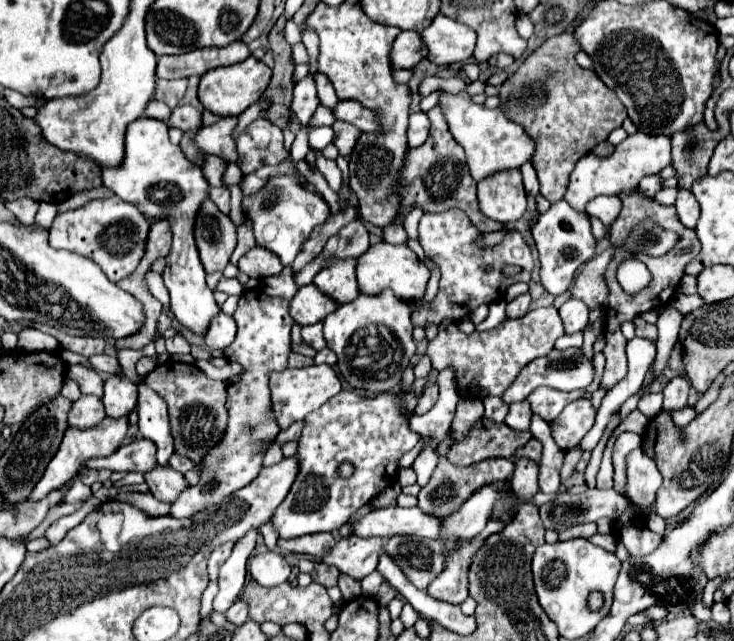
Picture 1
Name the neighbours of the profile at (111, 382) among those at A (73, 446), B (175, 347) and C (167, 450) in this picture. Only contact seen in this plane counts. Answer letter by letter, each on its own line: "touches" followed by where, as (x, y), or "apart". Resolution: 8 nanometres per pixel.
A: touches (115, 416)
B: apart
C: touches (137, 396)

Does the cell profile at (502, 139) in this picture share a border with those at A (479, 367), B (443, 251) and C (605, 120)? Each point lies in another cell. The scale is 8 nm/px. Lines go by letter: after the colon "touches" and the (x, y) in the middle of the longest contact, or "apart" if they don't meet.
A: apart
B: apart
C: touches (522, 128)

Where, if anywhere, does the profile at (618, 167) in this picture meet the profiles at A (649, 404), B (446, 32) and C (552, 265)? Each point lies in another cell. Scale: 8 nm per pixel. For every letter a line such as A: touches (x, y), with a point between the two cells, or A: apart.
A: apart
B: apart
C: touches (572, 207)

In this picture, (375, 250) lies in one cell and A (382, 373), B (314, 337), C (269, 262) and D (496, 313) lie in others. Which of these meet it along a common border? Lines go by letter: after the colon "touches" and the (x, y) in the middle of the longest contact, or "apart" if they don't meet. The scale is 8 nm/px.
A: touches (390, 290)
B: apart
C: apart
D: apart

